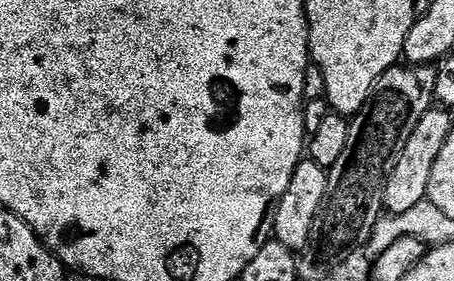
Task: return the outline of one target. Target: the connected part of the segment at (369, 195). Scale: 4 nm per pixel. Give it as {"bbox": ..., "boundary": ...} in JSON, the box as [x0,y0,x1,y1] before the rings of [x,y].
{"bbox":[311,65,437,264],"boundary":[[[397,65],[389,69],[386,73],[382,73],[382,77],[378,77],[378,81],[374,85],[374,89],[370,93],[370,97],[366,101],[366,105],[357,115],[351,116],[348,128],[350,129],[350,138],[346,140],[346,149],[342,153],[342,157],[338,157],[338,161],[334,161],[334,165],[328,171],[328,192],[324,195],[324,200],[320,202],[318,213],[314,217],[314,229],[312,230],[311,250],[316,250],[316,255],[324,263],[339,264],[349,252],[363,248],[368,242],[368,238],[374,233],[374,225],[378,225],[378,221],[385,214],[384,198],[386,197],[386,185],[390,173],[394,173],[394,165],[398,165],[398,161],[402,157],[402,153],[406,149],[406,141],[410,141],[410,137],[414,133],[418,121],[422,121],[422,117],[427,111],[433,110],[435,100],[435,81],[437,68],[432,65]]]}

